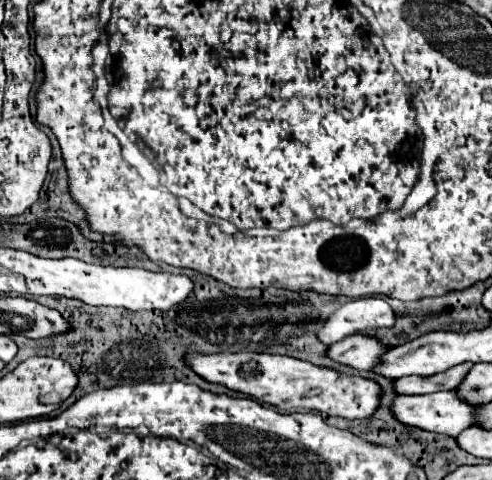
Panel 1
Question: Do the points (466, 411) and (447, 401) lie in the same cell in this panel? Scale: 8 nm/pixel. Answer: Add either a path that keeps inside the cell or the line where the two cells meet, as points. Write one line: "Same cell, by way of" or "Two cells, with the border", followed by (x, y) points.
Same cell, by way of (457, 410)

